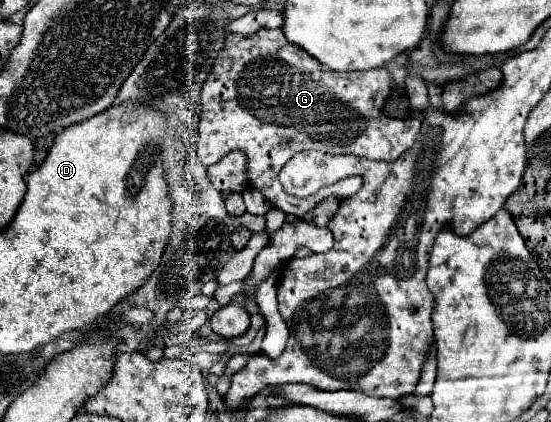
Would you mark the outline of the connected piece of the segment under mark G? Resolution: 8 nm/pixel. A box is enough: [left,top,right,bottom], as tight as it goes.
[197,31,420,217]

